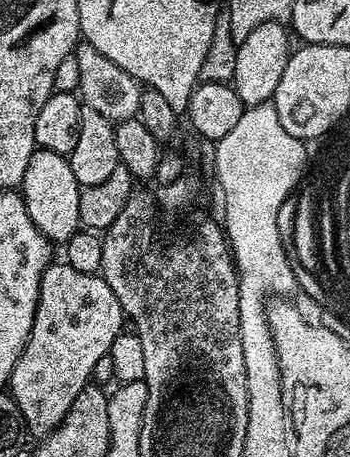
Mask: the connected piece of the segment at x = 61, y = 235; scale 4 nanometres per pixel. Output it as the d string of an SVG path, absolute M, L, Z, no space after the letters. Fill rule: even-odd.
M34 149L31 160L27 163L27 171L23 171L23 179L19 186L19 192L25 198L27 215L31 217L31 223L44 235L51 243L64 243L71 239L81 229L81 220L79 219L79 195L82 186L75 179L75 174L71 172L71 163L68 157L55 155L55 151L46 149Z

